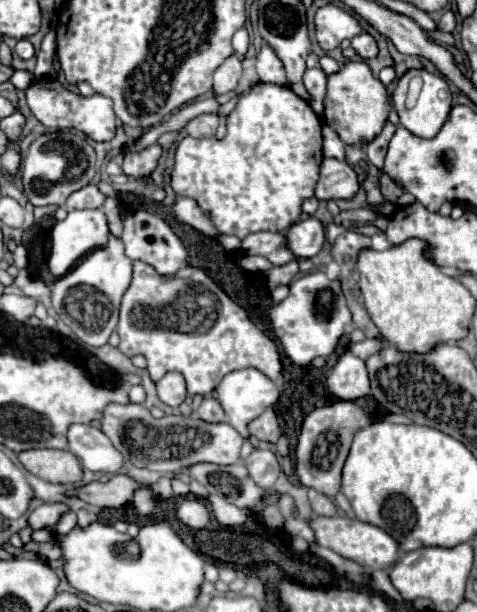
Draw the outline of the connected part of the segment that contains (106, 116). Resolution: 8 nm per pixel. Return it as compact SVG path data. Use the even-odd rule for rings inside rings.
M57 78L33 80L31 86L25 90L25 96L27 96L27 104L29 104L31 112L35 114L35 118L47 128L59 128L59 130L75 128L95 142L107 142L107 140L115 138L117 120L115 120L115 112L113 112L113 100L107 96L101 96L101 94L81 96L81 94L65 88Z

